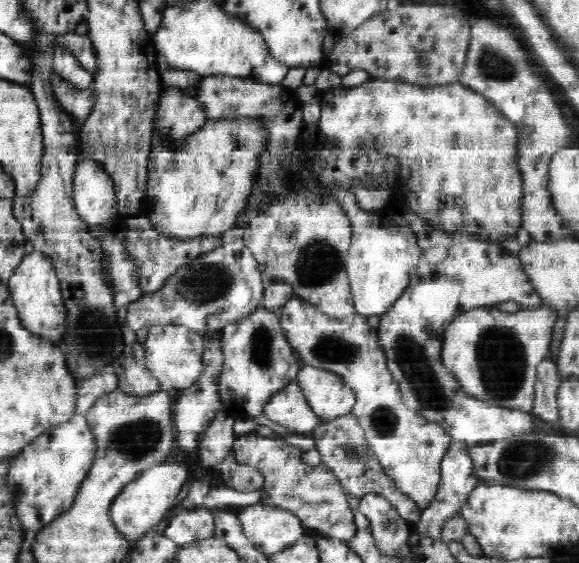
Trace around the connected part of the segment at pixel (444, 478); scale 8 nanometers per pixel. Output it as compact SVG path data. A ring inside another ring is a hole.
M451 441L451 445L441 462L441 482L438 493L432 500L431 505L423 510L419 521L413 524L413 528L420 531L420 534L444 540L441 533L444 524L461 512L462 506L466 504L472 490L475 490L476 486L480 484L481 480L475 474L475 466L472 462L470 450L471 447L467 442Z

